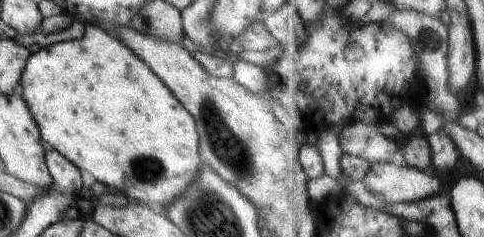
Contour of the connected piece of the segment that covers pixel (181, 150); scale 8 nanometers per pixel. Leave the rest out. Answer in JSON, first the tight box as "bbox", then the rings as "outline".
{"bbox":[19,23,203,208],"outline":[[[87,23],[85,34],[81,39],[54,43],[42,47],[34,54],[30,54],[25,69],[23,69],[23,75],[21,75],[19,92],[27,103],[31,115],[33,115],[33,121],[39,127],[43,142],[47,142],[55,151],[61,153],[65,159],[74,163],[80,170],[83,169],[83,171],[91,173],[96,181],[103,183],[110,191],[116,190],[124,194],[129,200],[133,199],[136,203],[144,206],[161,205],[164,208],[171,205],[175,199],[179,199],[185,193],[185,189],[195,181],[195,177],[199,175],[199,171],[203,167],[203,161],[201,161],[201,155],[199,155],[199,133],[197,133],[193,115],[189,115],[189,111],[177,101],[173,92],[169,91],[167,85],[149,69],[144,61],[141,61],[117,39],[113,39],[108,33],[105,33],[105,30],[99,25]]]}

